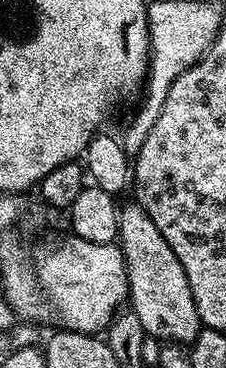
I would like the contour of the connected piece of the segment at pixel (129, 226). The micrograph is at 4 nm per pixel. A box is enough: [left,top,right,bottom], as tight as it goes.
[118,201,202,344]

